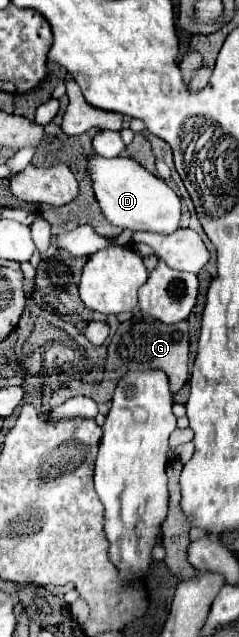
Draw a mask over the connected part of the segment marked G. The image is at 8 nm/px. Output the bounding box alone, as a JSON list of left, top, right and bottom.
[49,315,189,409]

